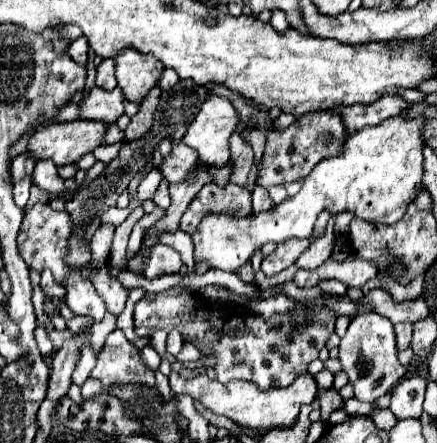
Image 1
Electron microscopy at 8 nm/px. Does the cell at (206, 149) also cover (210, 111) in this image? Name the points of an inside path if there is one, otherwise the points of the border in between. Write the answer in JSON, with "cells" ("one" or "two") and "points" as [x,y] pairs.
{"cells":"one","points":[[210,131]]}

